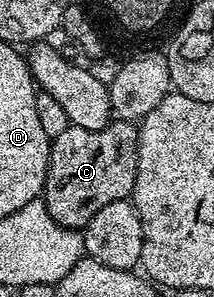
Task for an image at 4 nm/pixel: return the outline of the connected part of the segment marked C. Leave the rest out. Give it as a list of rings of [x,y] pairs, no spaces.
[[[113,120],[107,126],[103,126],[100,130],[83,130],[81,126],[69,125],[66,132],[58,132],[58,136],[51,139],[52,151],[50,152],[50,160],[48,161],[48,175],[44,181],[44,192],[42,201],[46,209],[50,212],[50,216],[54,216],[54,220],[63,226],[71,226],[73,228],[83,228],[94,216],[94,212],[98,212],[98,208],[106,208],[106,204],[114,204],[115,202],[125,201],[131,195],[134,188],[134,180],[136,179],[136,165],[138,164],[138,148],[140,147],[140,132],[133,123],[123,120]]]

